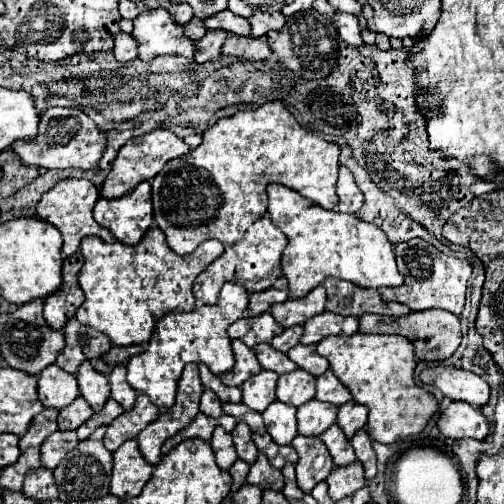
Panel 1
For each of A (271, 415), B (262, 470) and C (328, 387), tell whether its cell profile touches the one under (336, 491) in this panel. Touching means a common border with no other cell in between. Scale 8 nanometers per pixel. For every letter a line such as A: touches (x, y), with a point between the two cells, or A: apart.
A: apart
B: apart
C: apart

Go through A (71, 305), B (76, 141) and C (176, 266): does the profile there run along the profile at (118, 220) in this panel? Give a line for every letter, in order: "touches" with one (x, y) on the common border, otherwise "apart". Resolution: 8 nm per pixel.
A: apart
B: apart
C: touches (138, 242)

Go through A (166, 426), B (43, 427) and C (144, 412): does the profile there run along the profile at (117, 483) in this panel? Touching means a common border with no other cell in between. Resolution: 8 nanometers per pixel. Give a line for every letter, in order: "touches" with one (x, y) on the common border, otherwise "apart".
A: touches (142, 454)
B: apart
C: touches (124, 442)

